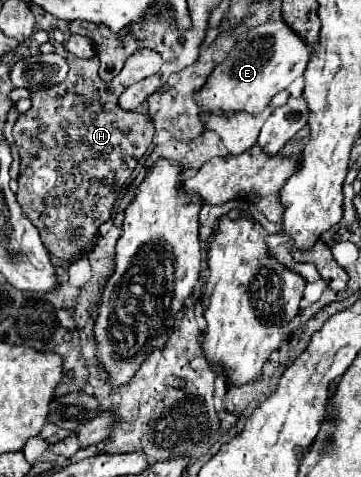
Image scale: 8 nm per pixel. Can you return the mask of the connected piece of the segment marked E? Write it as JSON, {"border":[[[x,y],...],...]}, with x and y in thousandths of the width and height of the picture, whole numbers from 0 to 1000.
{"border":[[[784,38],[767,46],[734,46],[706,59],[706,75],[695,84],[668,84],[645,96],[629,122],[590,143],[562,184],[535,193],[535,205],[568,235],[618,247],[662,235],[717,239],[745,222],[767,193],[789,189],[845,151],[856,117],[861,109],[850,92],[812,63],[801,63],[801,55],[789,55]]]}

